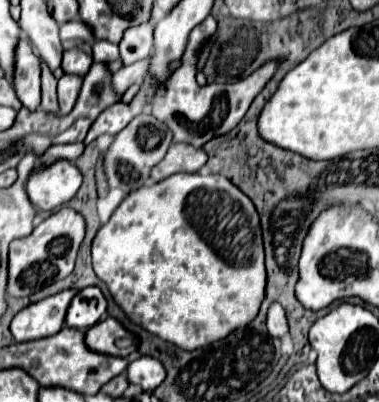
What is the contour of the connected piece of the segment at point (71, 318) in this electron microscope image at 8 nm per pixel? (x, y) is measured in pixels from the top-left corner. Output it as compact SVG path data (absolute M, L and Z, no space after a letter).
M91 286L79 290L79 294L73 298L67 310L65 324L71 328L87 330L95 326L105 314L107 314L107 298L97 286Z

